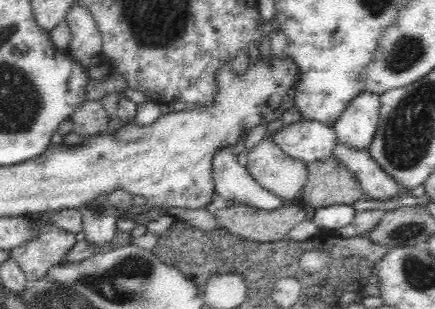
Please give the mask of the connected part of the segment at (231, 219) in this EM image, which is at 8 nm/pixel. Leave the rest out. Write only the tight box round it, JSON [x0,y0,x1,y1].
[213,204,306,242]

